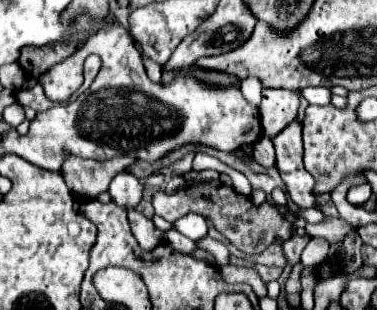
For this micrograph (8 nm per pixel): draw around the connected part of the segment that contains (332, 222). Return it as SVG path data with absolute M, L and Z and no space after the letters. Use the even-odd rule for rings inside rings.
M325 216L324 221L318 224L307 223L305 230L311 238L322 237L329 243L342 242L350 231L356 231L340 217L331 216Z

